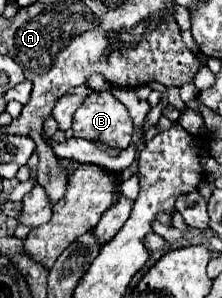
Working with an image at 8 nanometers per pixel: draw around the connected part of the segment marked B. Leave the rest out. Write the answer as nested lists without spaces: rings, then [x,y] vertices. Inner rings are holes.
[[[107,90],[89,94],[73,116],[75,136],[119,150],[129,146],[133,130],[135,124],[127,108]]]

